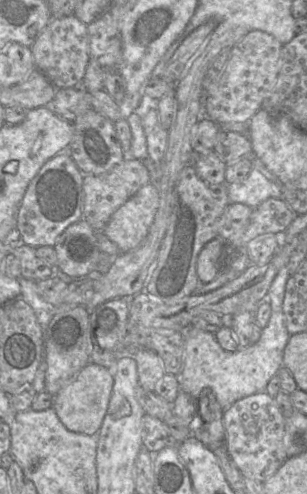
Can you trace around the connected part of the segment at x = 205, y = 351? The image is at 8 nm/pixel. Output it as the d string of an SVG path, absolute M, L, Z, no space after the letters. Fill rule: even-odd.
M282 267L275 276L266 296L266 300L271 306L270 319L255 344L228 352L220 347L213 333L192 326L182 332L184 357L181 371L177 376L179 391L183 391L197 400L201 391L209 388L223 412L239 399L265 393L269 380L281 367L284 367L283 352L290 334L285 326L283 301L289 277L286 267Z

